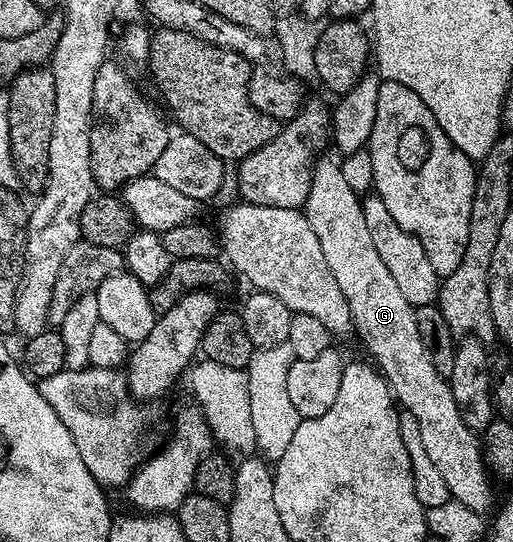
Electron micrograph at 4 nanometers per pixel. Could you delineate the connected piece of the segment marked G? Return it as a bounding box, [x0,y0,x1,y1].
[304,159,494,512]

